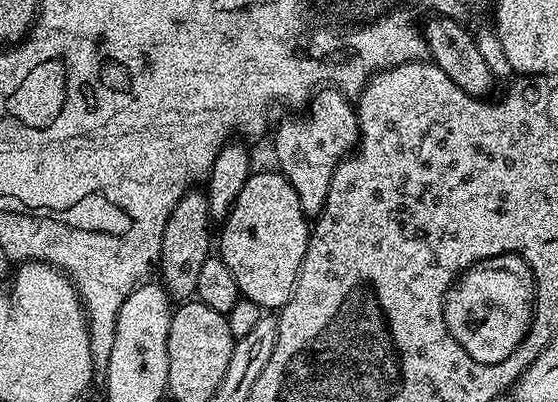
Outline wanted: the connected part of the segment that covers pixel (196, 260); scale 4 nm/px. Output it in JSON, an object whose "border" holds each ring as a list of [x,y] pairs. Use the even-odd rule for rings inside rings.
{"border":[[[191,191],[185,193],[172,207],[168,215],[168,223],[164,223],[164,235],[160,243],[160,255],[157,268],[162,269],[160,284],[175,302],[181,303],[194,297],[196,282],[200,276],[200,263],[212,256],[212,233],[210,237],[210,204],[205,192]]]}

